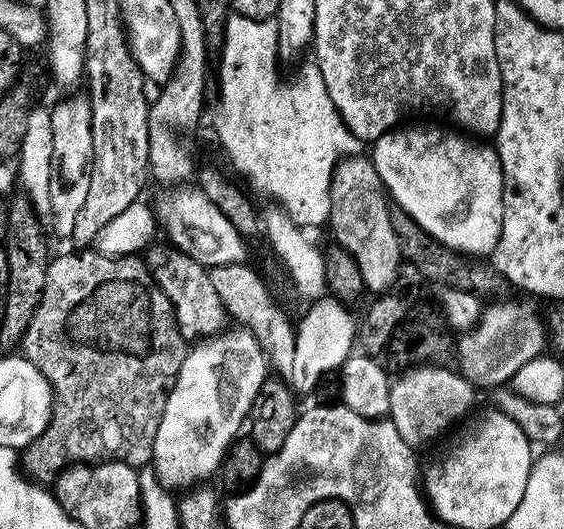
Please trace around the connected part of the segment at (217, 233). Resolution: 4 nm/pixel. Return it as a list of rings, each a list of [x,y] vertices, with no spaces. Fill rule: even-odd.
[[[199,188],[183,190],[167,206],[167,234],[171,237],[170,245],[182,254],[194,258],[203,267],[237,265],[246,263],[248,239],[239,234],[229,219],[221,214]]]

